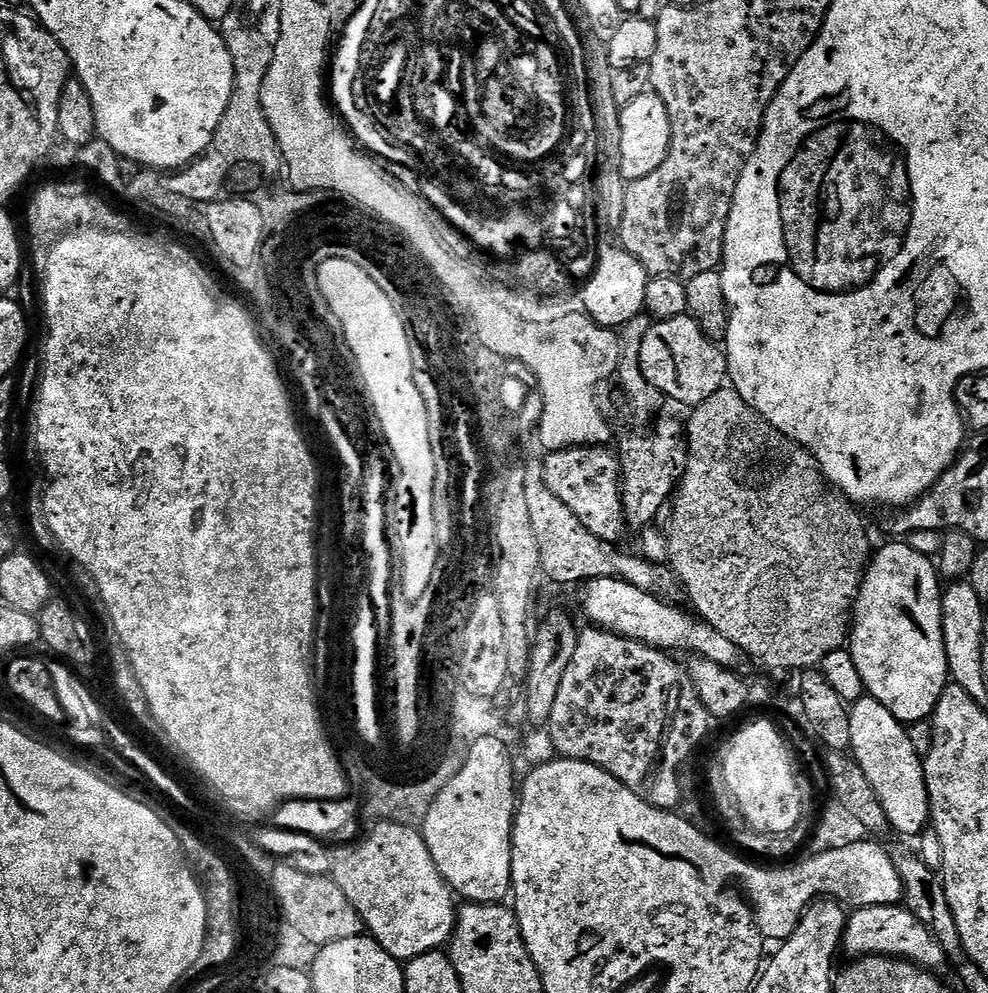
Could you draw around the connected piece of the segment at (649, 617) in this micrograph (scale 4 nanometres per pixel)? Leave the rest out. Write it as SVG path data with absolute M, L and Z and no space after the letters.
M614 576L589 580L583 585L584 612L589 616L595 627L606 632L615 632L618 636L625 636L631 640L640 640L651 648L673 650L672 648L685 648L693 652L693 657L718 662L718 666L735 669L736 663L742 660L742 653L730 638L718 634L714 626L695 615L687 616L683 607L668 604L665 600L654 598L646 594L646 590L638 590L638 586L630 586L630 582L618 580Z

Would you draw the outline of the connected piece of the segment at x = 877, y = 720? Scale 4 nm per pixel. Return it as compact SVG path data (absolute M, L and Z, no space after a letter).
M867 694L851 705L849 718L851 755L869 779L891 827L904 836L919 837L929 827L932 811L926 790L924 761L910 743L907 727L896 720L886 706Z

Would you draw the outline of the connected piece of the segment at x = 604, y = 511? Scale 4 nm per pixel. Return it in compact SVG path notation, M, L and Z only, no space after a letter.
M589 446L564 448L561 452L549 452L543 458L544 481L550 486L554 498L562 498L562 502L574 510L578 522L599 540L611 544L620 542L626 533L626 521L620 497L619 455L608 446Z

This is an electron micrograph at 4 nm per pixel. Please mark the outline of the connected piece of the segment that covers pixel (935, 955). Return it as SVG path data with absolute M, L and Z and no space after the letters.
M900 904L890 906L866 906L855 909L849 915L848 924L844 928L842 941L843 951L849 952L849 957L861 956L895 956L902 960L909 960L911 964L919 964L921 968L940 970L946 960L942 946L930 934L930 930L914 914Z

